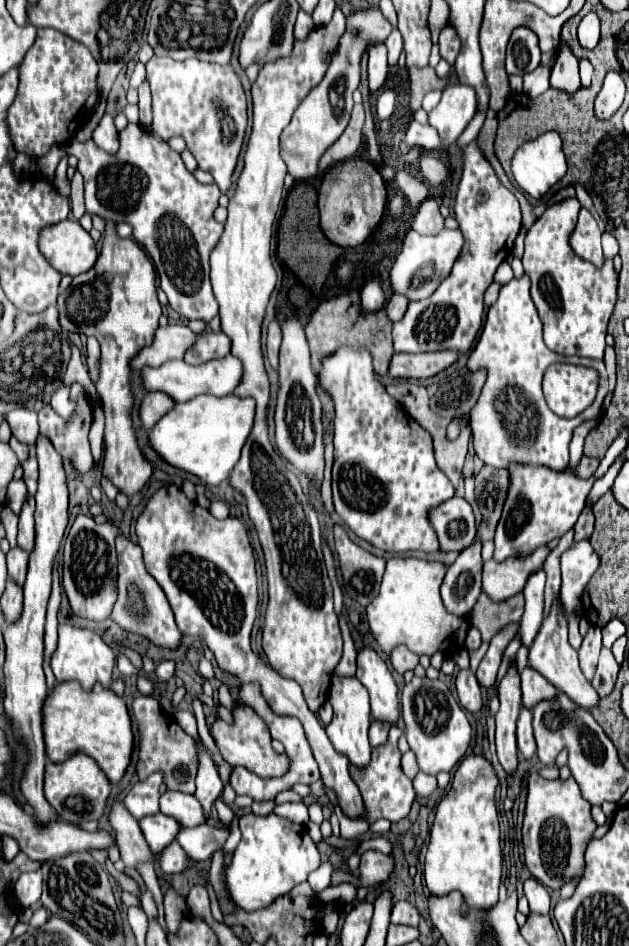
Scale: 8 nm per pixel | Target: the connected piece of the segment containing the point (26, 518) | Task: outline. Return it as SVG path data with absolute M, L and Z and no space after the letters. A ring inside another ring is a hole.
M32 496L26 500L18 518L20 518L18 546L30 554L34 550L34 538L36 538L36 532L34 532L34 498Z

